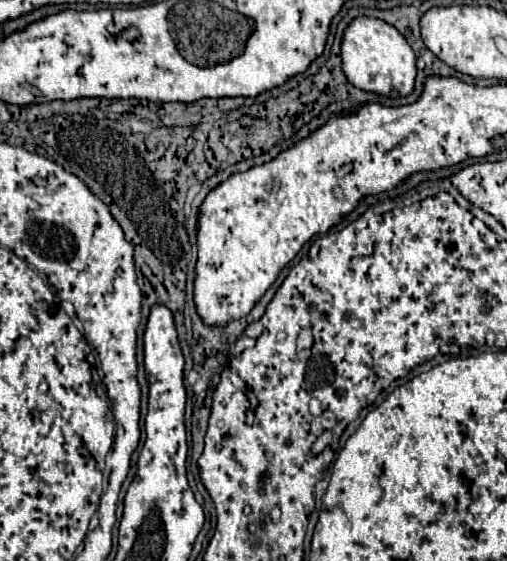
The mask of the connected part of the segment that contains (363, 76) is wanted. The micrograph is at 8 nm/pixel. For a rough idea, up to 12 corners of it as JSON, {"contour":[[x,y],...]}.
{"contour":[[356,18],[342,38],[350,84],[408,96],[416,54],[384,20]]}

